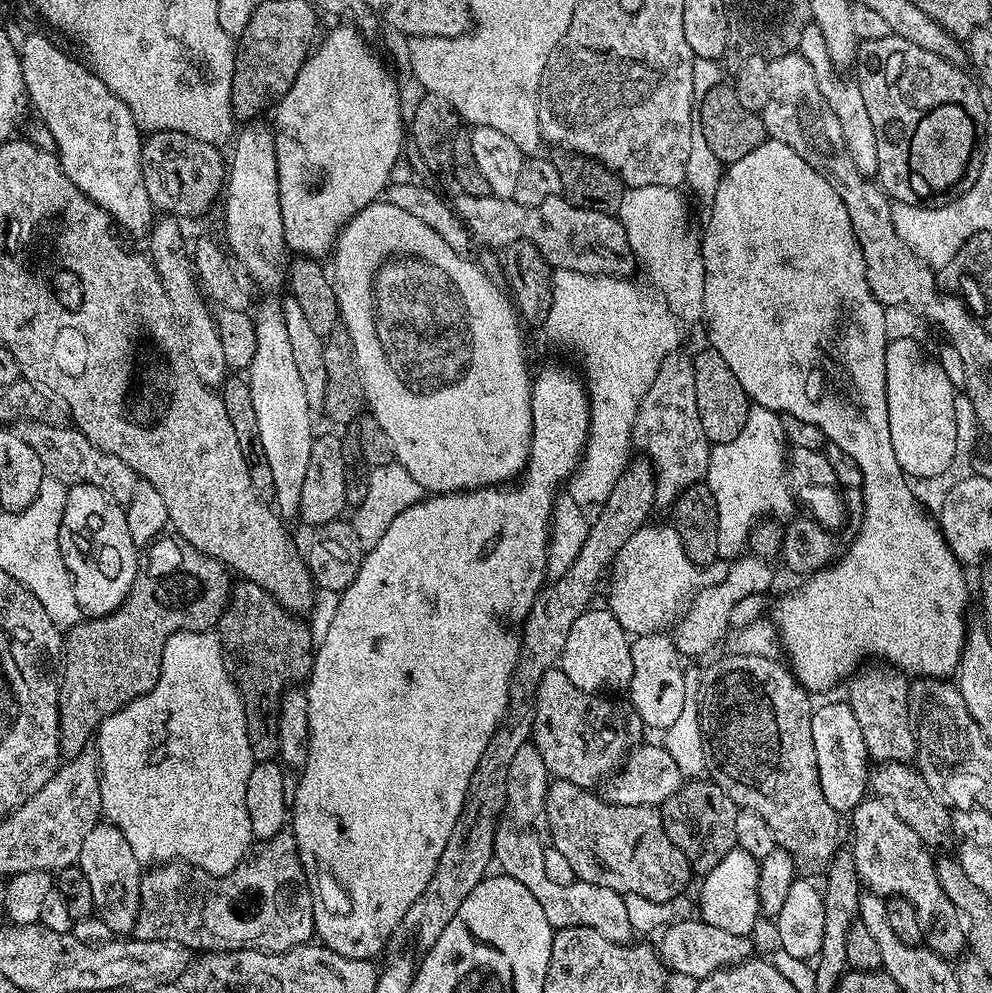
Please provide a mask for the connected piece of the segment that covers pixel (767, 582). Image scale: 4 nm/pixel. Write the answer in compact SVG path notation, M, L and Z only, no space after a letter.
M744 554L733 559L729 566L729 574L717 585L709 584L693 597L691 604L674 628L676 648L685 657L696 656L699 652L708 652L716 643L729 635L728 623L732 620L732 611L747 596L756 596L764 592L772 584L773 565L753 554Z

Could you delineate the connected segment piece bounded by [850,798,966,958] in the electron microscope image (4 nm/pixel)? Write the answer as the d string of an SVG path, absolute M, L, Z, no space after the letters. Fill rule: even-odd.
M865 798L850 813L852 845L850 851L856 863L863 887L882 897L901 896L914 906L918 922L924 931L923 943L938 955L953 958L966 948L966 925L960 911L946 898L942 882L938 882L936 860L927 844L894 814L887 800Z

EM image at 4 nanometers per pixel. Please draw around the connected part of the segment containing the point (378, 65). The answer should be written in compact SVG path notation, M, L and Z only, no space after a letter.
M336 26L328 37L321 39L315 45L314 51L309 55L307 62L298 70L298 78L290 86L290 90L281 98L280 103L274 109L274 131L276 134L276 157L278 158L278 198L282 206L282 230L288 243L289 249L301 257L323 258L335 249L336 240L345 224L352 219L366 206L377 203L385 195L386 189L393 179L392 171L396 168L396 159L401 159L406 148L406 116L400 113L400 88L392 77L392 72L380 61L380 56L372 52L362 33L351 26Z

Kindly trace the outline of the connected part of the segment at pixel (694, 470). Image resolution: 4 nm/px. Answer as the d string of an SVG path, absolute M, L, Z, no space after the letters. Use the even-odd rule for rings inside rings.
M684 350L672 352L664 359L658 378L654 378L650 390L646 390L646 398L642 398L638 406L632 443L652 462L656 473L657 509L667 509L691 484L705 479L712 449L698 418L692 356Z

